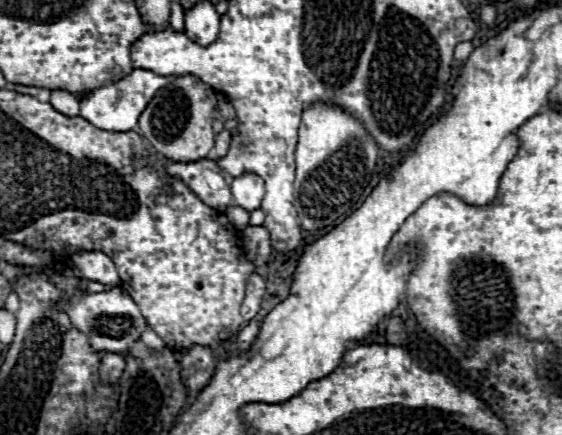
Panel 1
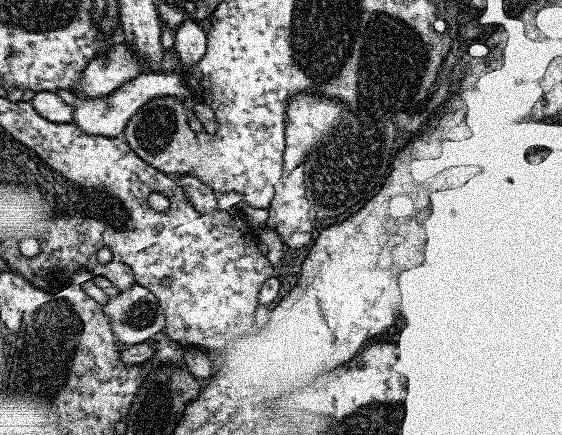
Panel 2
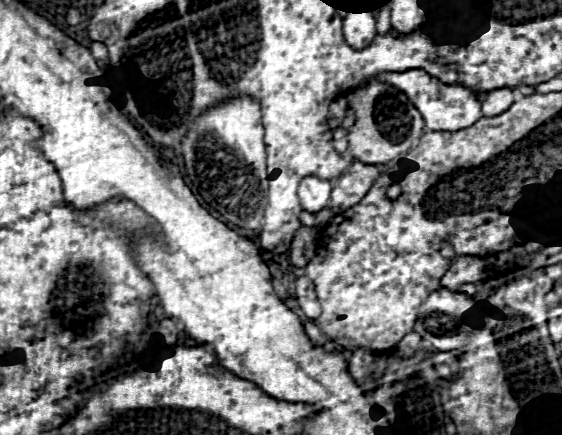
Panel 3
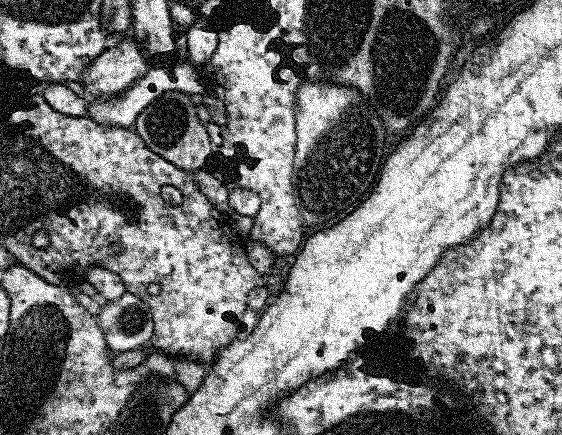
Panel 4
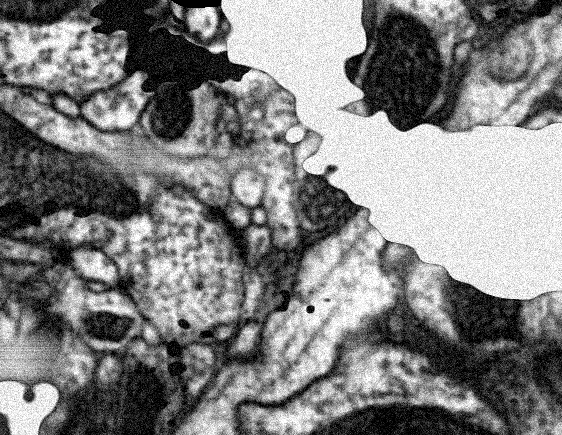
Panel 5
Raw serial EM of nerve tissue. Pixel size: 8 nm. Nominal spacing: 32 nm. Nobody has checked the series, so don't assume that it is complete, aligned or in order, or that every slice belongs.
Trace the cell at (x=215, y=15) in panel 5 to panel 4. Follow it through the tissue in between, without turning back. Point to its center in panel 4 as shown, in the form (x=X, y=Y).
(x=203, y=38)

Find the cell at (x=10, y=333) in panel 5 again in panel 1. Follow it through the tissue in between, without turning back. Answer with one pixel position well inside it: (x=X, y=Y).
(x=5, y=325)

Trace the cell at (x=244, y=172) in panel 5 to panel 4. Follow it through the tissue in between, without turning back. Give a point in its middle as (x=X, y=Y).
(x=244, y=202)

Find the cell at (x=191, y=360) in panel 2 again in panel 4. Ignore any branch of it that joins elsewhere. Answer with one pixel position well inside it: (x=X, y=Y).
(x=190, y=374)

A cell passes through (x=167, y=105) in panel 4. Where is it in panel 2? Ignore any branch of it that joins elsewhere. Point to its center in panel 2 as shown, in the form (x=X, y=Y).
(x=160, y=133)

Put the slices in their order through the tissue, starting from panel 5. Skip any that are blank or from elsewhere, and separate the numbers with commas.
5, 1, 3, 2, 4

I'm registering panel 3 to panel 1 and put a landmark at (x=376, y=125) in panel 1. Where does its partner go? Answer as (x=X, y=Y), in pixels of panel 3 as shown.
(x=185, y=125)

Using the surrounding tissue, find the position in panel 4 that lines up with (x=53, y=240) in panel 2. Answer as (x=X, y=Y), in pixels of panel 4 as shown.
(x=65, y=233)

